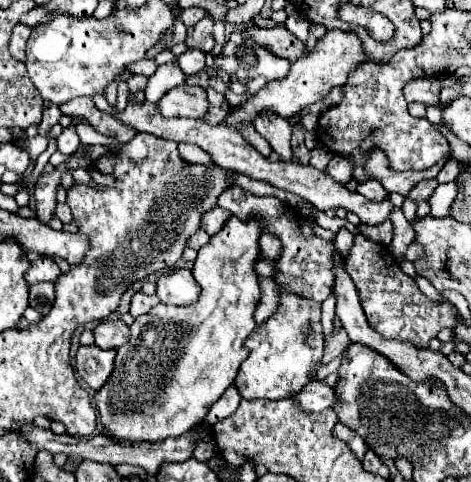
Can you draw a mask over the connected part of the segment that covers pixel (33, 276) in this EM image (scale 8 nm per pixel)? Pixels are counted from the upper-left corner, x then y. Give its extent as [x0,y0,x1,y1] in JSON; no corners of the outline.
[25,257,61,285]

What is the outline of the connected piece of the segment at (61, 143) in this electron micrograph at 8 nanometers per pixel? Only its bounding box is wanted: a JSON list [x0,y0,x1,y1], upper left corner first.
[57,125,79,155]

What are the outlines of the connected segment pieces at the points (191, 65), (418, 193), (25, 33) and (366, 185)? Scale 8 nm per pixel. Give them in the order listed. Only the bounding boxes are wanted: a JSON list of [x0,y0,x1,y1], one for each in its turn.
[[177,49,205,75],[409,178,438,203],[9,23,31,61],[357,179,387,201]]

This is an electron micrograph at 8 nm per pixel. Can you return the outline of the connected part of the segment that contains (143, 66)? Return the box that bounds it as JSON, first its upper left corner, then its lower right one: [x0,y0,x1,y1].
[127,59,157,77]

